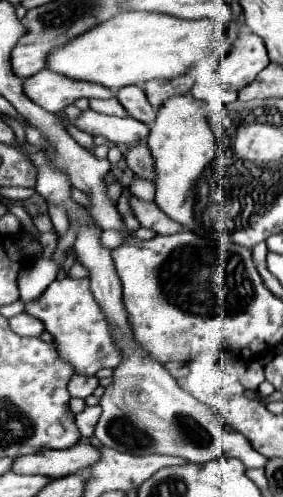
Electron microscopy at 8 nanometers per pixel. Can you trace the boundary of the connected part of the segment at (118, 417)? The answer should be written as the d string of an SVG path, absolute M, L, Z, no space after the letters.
M43 152L31 154L29 160L37 166L37 186L35 190L49 202L63 204L67 210L69 218L77 218L83 222L79 228L79 236L75 242L75 252L77 260L91 272L91 292L105 314L105 320L111 328L111 334L115 338L115 344L121 352L121 364L113 370L113 382L105 388L105 394L101 396L101 408L103 414L95 426L95 438L113 450L127 452L127 454L165 454L165 456L181 456L187 462L211 462L217 458L237 458L241 460L247 468L263 468L267 462L265 456L259 456L247 444L245 436L239 436L231 426L223 424L207 404L199 402L191 394L187 394L183 388L179 388L177 380L167 372L167 368L157 362L155 358L147 356L147 352L137 344L127 310L121 300L121 284L119 278L115 276L115 266L111 264L111 250L103 248L99 244L101 228L95 226L85 226L85 222L93 222L91 214L81 208L77 202L71 200L71 184L63 172L57 172L47 164L47 158Z

